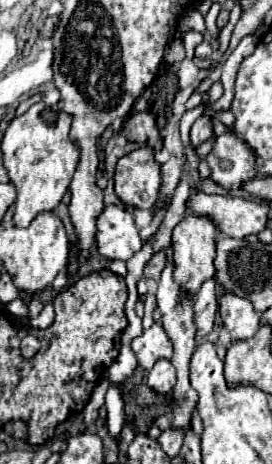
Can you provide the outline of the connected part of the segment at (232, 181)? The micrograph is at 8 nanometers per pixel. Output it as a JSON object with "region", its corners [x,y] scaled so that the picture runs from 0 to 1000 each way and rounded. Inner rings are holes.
{"region":[[[842,284],[790,297],[761,353],[776,362],[776,388],[827,409],[864,409],[879,405],[879,392],[938,384],[930,328]]]}

